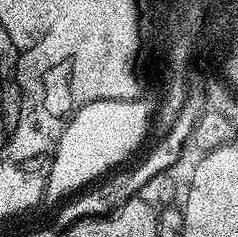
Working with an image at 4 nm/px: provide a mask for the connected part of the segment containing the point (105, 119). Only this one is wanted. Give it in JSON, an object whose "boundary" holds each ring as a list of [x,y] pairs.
{"boundary":[[[149,98],[123,100],[97,100],[78,107],[69,119],[60,137],[56,151],[50,157],[48,182],[45,185],[44,201],[60,205],[62,201],[80,193],[85,187],[92,185],[101,177],[108,175],[113,169],[120,167],[143,142],[149,122],[153,114],[153,104]]]}

